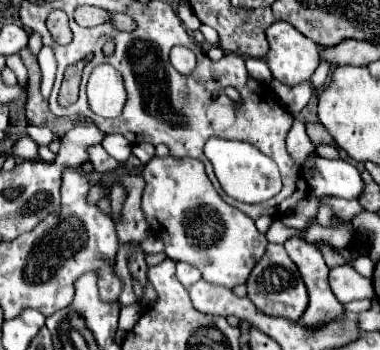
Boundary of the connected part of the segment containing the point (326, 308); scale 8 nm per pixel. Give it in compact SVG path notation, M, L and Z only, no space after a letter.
M289 237L285 241L285 251L299 267L301 279L309 293L309 305L301 315L299 325L319 329L325 323L341 319L343 305L337 301L333 291L329 291L329 283L327 283L329 267L325 265L317 247L307 241L301 241L299 237Z

